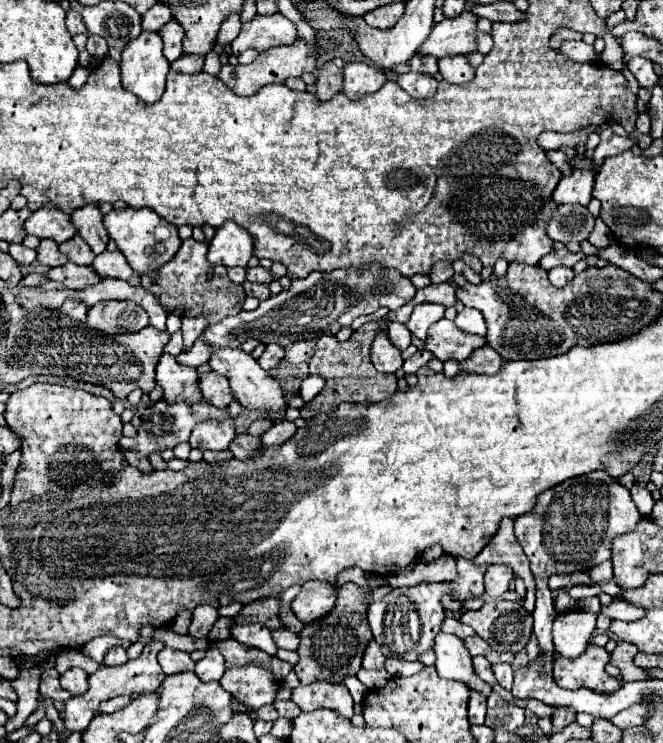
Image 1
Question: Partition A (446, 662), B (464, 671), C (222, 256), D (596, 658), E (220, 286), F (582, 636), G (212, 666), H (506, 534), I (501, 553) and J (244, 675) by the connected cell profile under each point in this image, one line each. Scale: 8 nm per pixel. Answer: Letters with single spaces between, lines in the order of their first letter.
A B
C
D
E
F
G
H I
J

